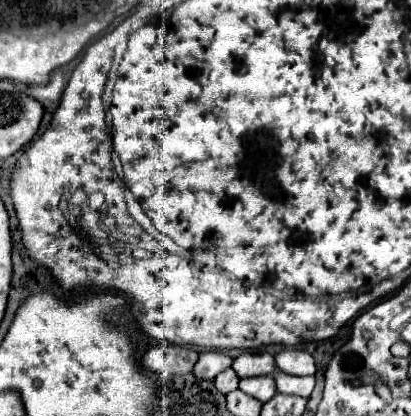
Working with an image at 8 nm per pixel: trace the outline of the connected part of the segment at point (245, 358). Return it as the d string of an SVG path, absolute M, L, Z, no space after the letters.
M243 352L235 358L233 370L239 378L249 376L261 376L261 374L273 374L275 372L275 356L269 352Z

